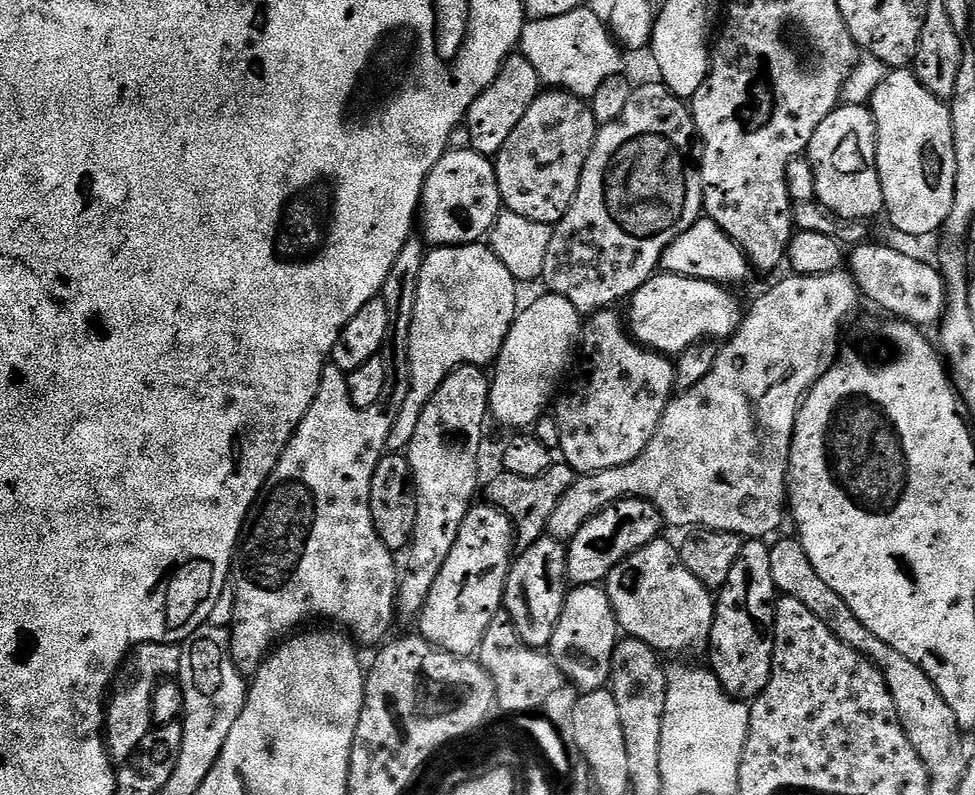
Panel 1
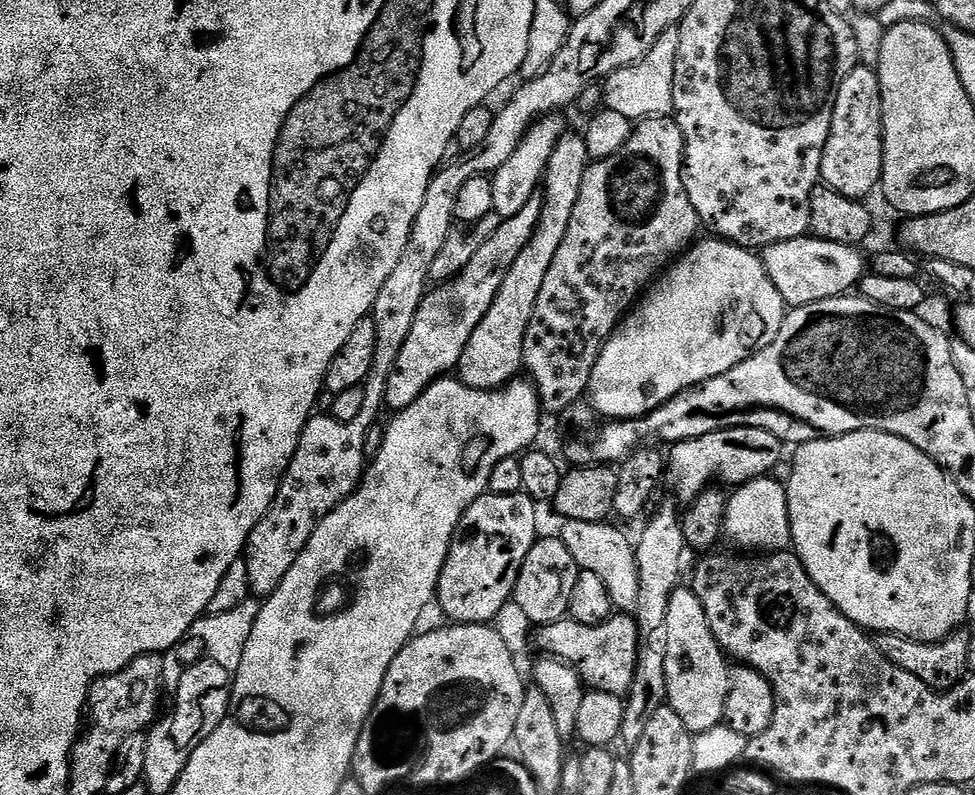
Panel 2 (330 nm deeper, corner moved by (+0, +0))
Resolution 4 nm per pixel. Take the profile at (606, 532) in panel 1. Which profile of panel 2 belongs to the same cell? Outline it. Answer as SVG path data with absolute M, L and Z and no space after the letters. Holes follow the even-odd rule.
M727 428L702 434L702 438L690 438L671 445L666 456L666 472L670 477L670 484L672 480L672 488L677 496L686 500L685 502L692 502L713 482L724 486L739 486L775 473L784 451L784 441L770 434L770 430Z

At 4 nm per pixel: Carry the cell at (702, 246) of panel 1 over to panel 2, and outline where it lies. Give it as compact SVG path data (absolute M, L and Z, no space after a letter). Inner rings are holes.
M805 234L793 240L771 244L763 249L762 259L764 269L782 294L785 305L801 308L826 298L851 293L866 275L866 256L864 260L860 251L859 247L851 244L826 242L817 236Z

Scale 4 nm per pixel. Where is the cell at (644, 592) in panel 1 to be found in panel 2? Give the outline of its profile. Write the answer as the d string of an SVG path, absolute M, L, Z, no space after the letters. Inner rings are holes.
M688 586L676 588L666 614L667 703L686 722L693 734L714 730L725 723L729 671L726 653L714 638L698 594Z

